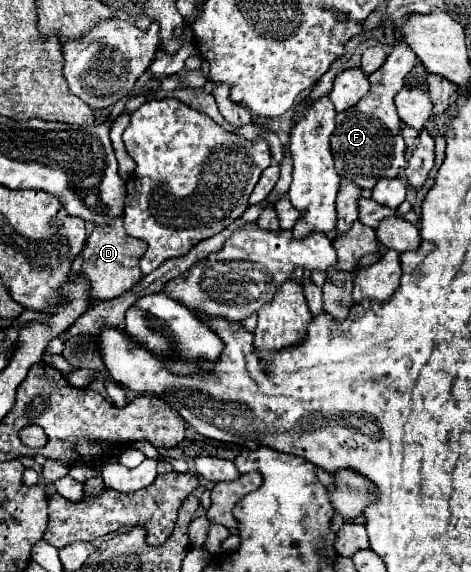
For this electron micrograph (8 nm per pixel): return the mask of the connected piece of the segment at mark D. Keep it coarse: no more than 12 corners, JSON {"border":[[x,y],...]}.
{"border":[[123,222],[97,226],[81,252],[95,302],[131,290],[147,244]]}

